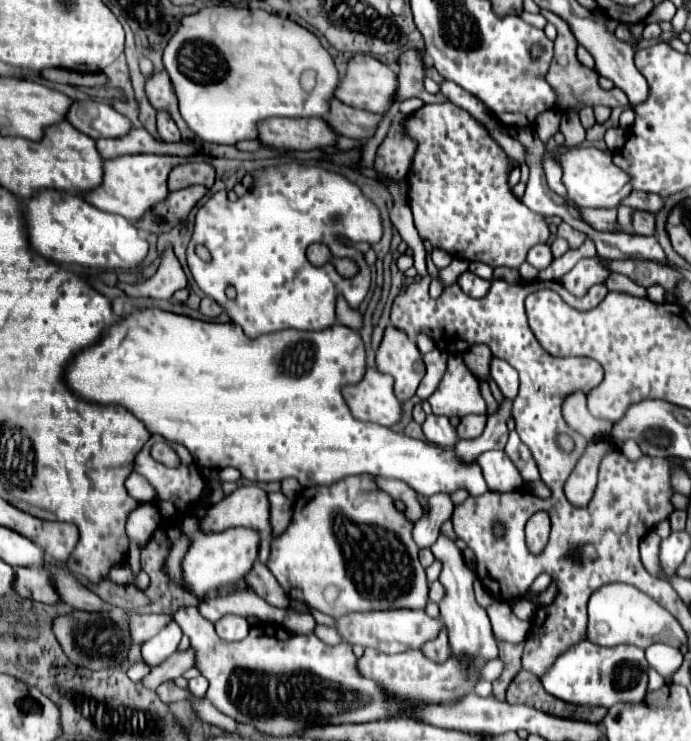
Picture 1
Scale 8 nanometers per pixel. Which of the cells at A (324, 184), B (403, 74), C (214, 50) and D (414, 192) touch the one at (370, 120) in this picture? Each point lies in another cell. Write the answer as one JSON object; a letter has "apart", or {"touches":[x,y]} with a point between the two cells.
{"A":"apart","B":"apart","C":{"touches":[328,106]},"D":"apart"}

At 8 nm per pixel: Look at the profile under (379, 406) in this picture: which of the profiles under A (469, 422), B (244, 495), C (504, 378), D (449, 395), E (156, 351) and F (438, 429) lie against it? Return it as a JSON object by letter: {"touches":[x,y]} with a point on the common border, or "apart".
{"A":"apart","B":"apart","C":"apart","D":"apart","E":{"touches":[349,407]},"F":"apart"}

